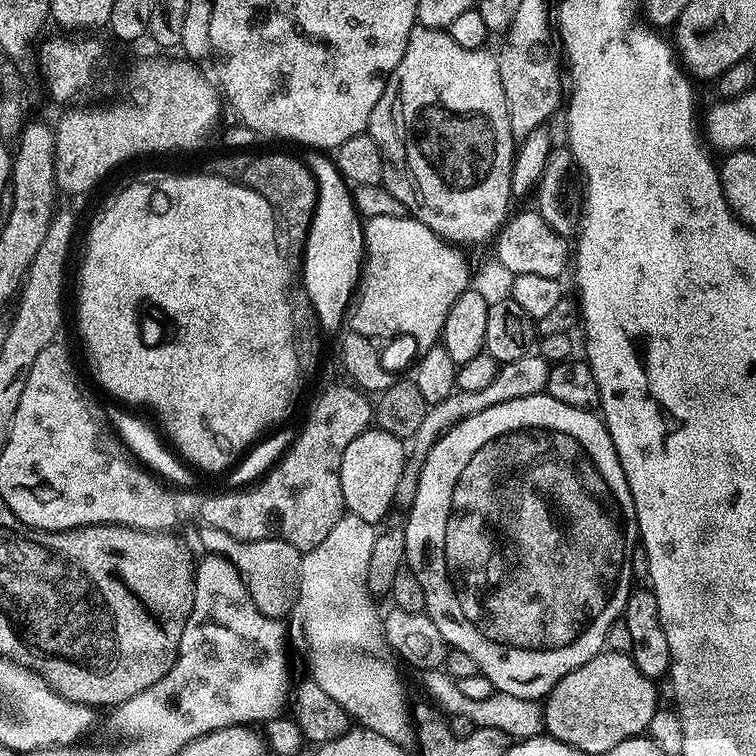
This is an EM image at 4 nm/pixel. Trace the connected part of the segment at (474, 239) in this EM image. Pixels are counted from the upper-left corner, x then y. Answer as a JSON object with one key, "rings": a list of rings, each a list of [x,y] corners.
{"rings":[[[417,26],[406,42],[406,54],[402,54],[402,62],[394,66],[390,78],[386,82],[386,90],[382,90],[382,98],[378,98],[378,106],[370,114],[367,135],[372,137],[380,148],[384,159],[385,188],[407,206],[411,219],[421,220],[426,227],[434,230],[443,240],[453,242],[458,246],[464,243],[478,244],[482,240],[491,241],[499,233],[503,223],[510,215],[508,203],[514,200],[512,194],[512,158],[514,155],[514,141],[510,134],[510,114],[506,110],[506,94],[502,90],[502,74],[498,74],[498,62],[493,53],[484,48],[467,48],[458,46],[454,38],[450,38],[448,31],[442,28],[425,28]]]}

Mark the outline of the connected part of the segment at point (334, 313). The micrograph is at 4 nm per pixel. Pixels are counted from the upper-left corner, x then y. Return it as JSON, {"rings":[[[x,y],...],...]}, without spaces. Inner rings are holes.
{"rings":[[[312,150],[307,153],[306,163],[312,171],[312,177],[316,180],[316,213],[312,219],[312,225],[308,231],[308,241],[304,243],[302,261],[304,260],[304,288],[308,291],[307,303],[310,305],[319,327],[325,333],[341,331],[346,320],[346,313],[354,300],[362,269],[364,266],[364,224],[362,217],[356,210],[356,203],[352,201],[352,188],[343,174],[336,168],[335,159],[326,157],[319,151]]]}

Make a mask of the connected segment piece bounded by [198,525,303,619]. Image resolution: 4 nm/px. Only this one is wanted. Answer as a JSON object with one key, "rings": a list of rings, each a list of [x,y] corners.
{"rings":[[[203,525],[198,536],[204,552],[224,556],[238,569],[251,600],[262,614],[276,619],[291,615],[298,597],[301,584],[301,558],[303,553],[285,539],[234,539],[224,530]]]}

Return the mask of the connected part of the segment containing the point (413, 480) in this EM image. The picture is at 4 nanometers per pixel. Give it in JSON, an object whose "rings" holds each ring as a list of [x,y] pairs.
{"rings":[[[529,354],[509,364],[501,364],[494,382],[490,382],[490,386],[485,386],[483,390],[466,390],[465,392],[457,390],[442,402],[431,405],[425,414],[425,418],[419,423],[417,432],[412,435],[410,443],[407,445],[402,478],[398,478],[396,504],[399,507],[402,506],[401,509],[404,510],[411,508],[414,502],[414,494],[420,485],[422,466],[426,462],[430,450],[444,433],[448,432],[458,422],[478,414],[490,406],[498,406],[502,402],[510,402],[514,398],[530,398],[531,396],[541,395],[548,387],[549,367],[549,361],[545,360],[543,356]]]}

